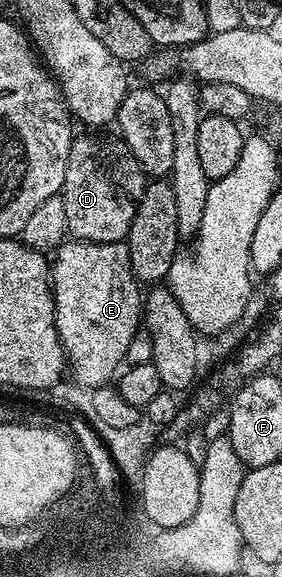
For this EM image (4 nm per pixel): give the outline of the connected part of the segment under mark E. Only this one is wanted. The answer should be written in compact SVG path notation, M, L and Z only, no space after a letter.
M66 240L52 255L51 281L57 335L65 349L68 373L73 373L72 381L82 388L112 383L122 369L132 337L143 326L143 290L131 268L128 245L124 241L95 243Z

